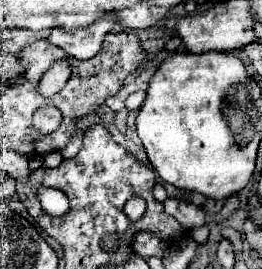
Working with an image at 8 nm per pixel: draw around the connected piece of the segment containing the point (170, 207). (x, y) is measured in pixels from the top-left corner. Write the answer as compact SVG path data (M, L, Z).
M168 197L164 201L164 211L168 215L172 215L176 221L180 221L180 225L186 227L188 231L206 223L204 211L200 211L200 207L196 207L194 203L188 203L184 199L178 199L178 197Z

